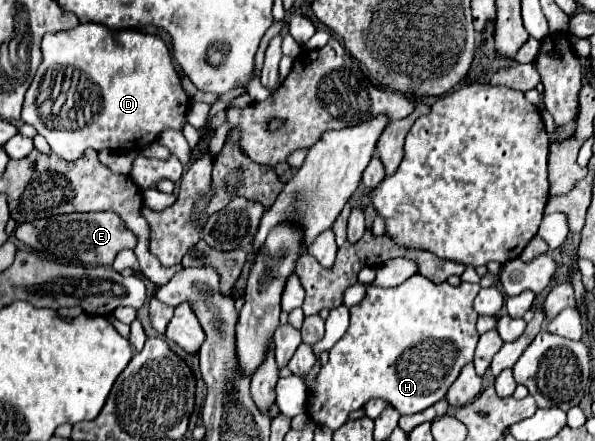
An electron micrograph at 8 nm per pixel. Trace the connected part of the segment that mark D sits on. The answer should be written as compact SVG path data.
M85 22L71 30L45 34L41 52L43 62L25 94L21 120L31 124L59 158L73 162L87 148L139 152L155 142L161 130L181 130L189 96L181 88L171 52L157 34L143 30L111 30L103 24Z

